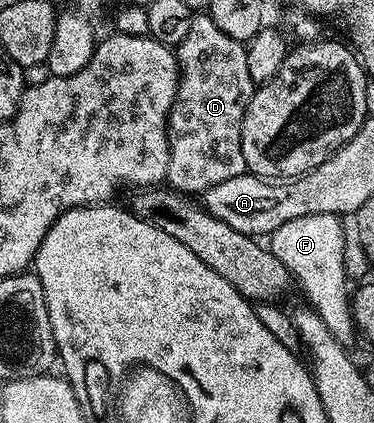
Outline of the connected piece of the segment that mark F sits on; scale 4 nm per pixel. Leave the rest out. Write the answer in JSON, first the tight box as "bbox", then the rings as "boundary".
{"bbox":[269,212,356,348],"boundary":[[[311,212],[300,218],[293,218],[285,222],[280,229],[273,232],[269,240],[269,248],[279,259],[281,266],[288,269],[299,281],[305,295],[308,297],[309,306],[321,317],[328,333],[336,337],[336,341],[343,347],[353,348],[356,332],[352,326],[353,319],[350,311],[349,288],[346,289],[346,267],[344,265],[344,231],[341,218],[332,214]]]}

